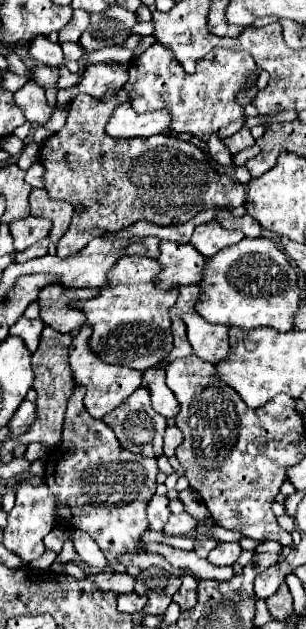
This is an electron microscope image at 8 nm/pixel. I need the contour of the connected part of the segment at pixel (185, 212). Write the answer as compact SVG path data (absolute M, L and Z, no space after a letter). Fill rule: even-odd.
M124 89L106 93L102 99L86 93L76 95L70 101L66 125L40 147L40 163L46 167L44 183L50 197L86 205L86 213L76 215L66 235L56 243L62 259L82 251L94 237L118 233L138 221L180 225L214 205L238 207L246 199L246 187L218 173L216 165L194 143L180 141L174 135L126 141L114 141L114 137L106 135L104 125L122 101L130 103Z

